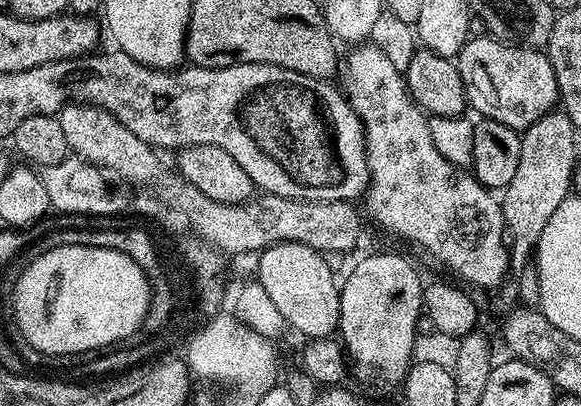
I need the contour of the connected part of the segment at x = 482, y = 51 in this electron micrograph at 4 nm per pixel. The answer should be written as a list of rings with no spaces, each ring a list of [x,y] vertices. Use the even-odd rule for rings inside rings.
[[[490,35],[482,36],[472,36],[463,46],[463,50],[457,58],[459,74],[467,92],[468,106],[472,110],[475,108],[479,112],[478,116],[480,118],[500,121],[511,129],[520,131],[529,128],[533,123],[537,123],[537,119],[541,119],[547,113],[552,112],[559,101],[559,88],[557,87],[557,79],[553,75],[551,61],[547,58],[546,52],[535,47],[524,47],[501,41]]]

